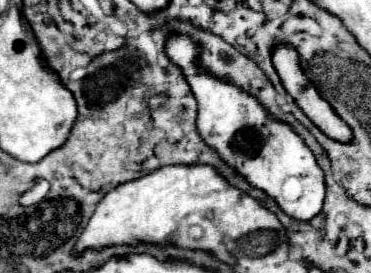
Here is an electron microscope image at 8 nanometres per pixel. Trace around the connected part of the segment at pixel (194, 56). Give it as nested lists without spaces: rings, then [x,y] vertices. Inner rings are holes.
[[[170,34],[166,38],[166,56],[182,70],[196,102],[208,104],[208,118],[198,120],[198,132],[204,142],[214,148],[232,168],[236,168],[236,172],[252,186],[272,196],[278,206],[292,218],[312,220],[316,214],[320,214],[326,198],[324,172],[318,166],[312,150],[292,130],[292,126],[272,118],[256,96],[244,92],[240,86],[228,80],[206,72],[198,64],[202,46],[190,36]]]

